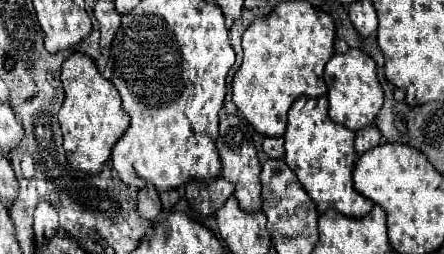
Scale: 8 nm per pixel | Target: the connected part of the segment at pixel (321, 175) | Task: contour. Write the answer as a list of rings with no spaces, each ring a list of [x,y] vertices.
[[[325,96],[297,98],[289,108],[289,122],[283,138],[285,138],[285,162],[287,166],[293,168],[307,194],[319,206],[317,208],[319,212],[333,208],[353,218],[369,214],[373,202],[355,190],[351,178],[355,164],[355,148],[353,148],[355,132],[329,120]]]

